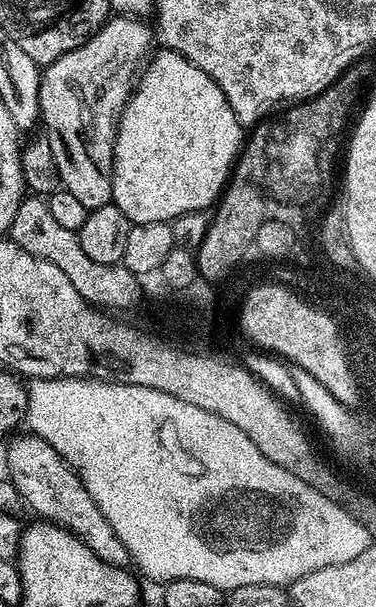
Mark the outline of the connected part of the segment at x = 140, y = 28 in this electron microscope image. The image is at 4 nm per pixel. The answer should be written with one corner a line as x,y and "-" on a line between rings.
125,16
111,17
104,23
102,29
98,31
94,37
89,38
87,42
79,49
74,50
70,54
57,58
49,66
41,71
40,92
39,92
39,112
41,114
41,125
46,125
44,136
48,140
48,144
52,144
52,156
56,156
56,168
60,168
60,180
62,181
62,189
72,193
84,208
89,211
100,208
101,206
111,205
112,202
112,176
114,175
114,141
118,135
118,119
122,116
122,110
126,107
126,101
130,99
130,95
134,93
136,79
143,69
144,63
151,57
152,49
150,45
156,42
156,34
153,29
146,27
147,23
141,18
127,18

